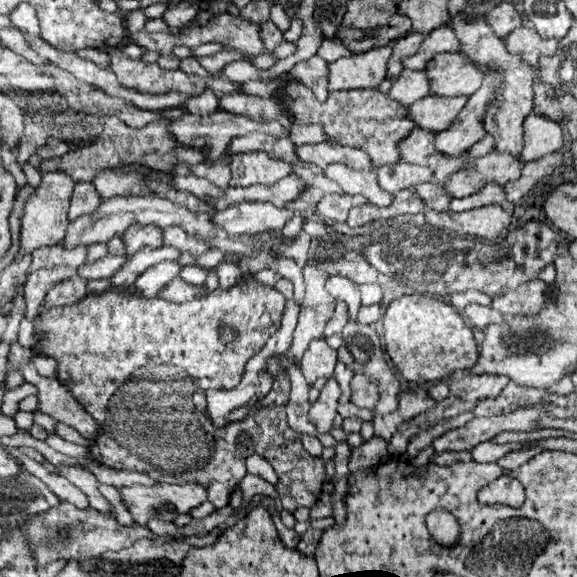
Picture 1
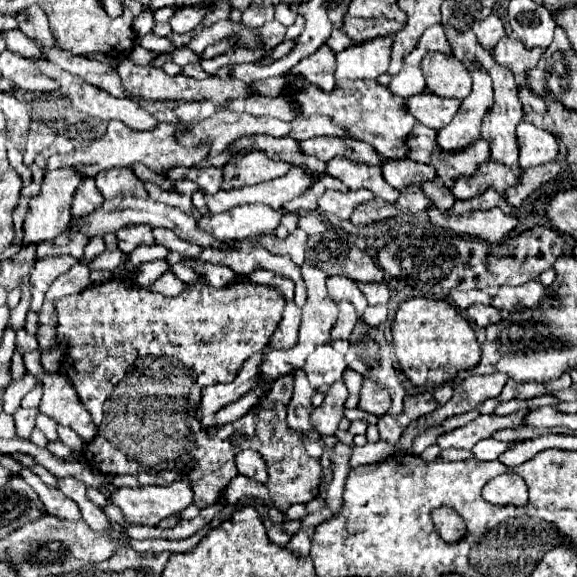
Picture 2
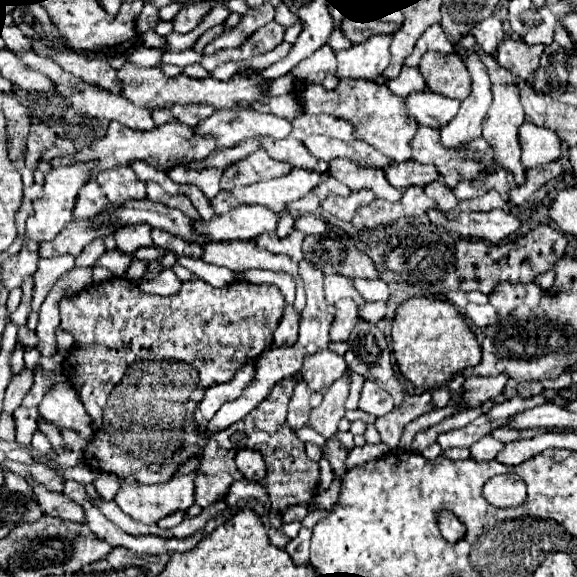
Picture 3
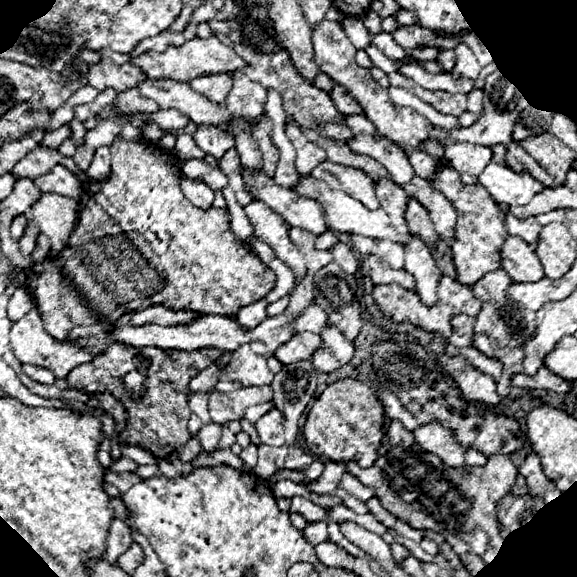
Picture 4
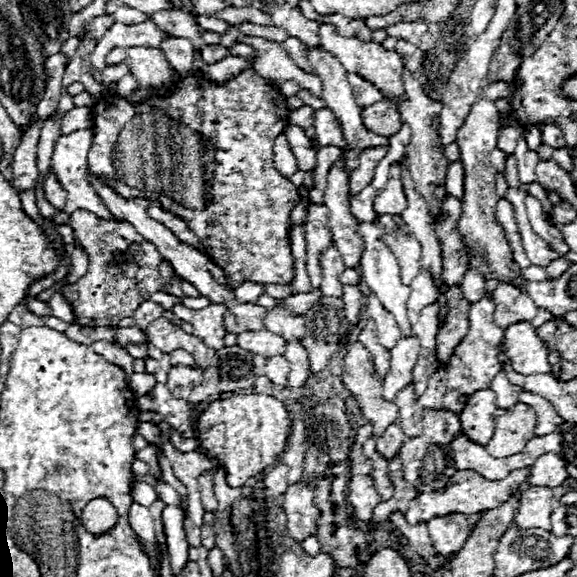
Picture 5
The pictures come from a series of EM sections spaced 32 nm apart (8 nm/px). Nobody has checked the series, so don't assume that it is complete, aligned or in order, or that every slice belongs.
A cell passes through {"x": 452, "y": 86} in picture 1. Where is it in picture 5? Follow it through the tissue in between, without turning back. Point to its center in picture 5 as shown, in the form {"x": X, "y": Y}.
{"x": 515, "y": 426}

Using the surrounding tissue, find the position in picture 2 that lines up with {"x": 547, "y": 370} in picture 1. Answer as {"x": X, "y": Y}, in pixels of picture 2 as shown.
{"x": 545, "y": 366}

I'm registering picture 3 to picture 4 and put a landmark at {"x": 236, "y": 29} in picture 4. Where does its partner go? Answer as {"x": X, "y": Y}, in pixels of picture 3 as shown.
{"x": 67, "y": 144}

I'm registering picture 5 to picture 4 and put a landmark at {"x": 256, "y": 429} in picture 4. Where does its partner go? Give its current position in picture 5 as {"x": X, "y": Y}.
{"x": 170, "y": 370}

